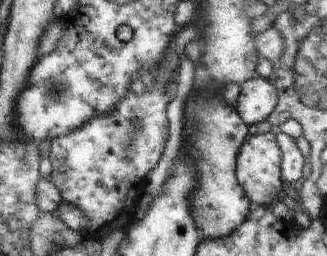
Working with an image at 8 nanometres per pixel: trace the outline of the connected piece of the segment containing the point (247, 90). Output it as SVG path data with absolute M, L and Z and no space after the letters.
M262 75L247 79L240 89L234 106L248 125L263 122L277 106L277 89Z

